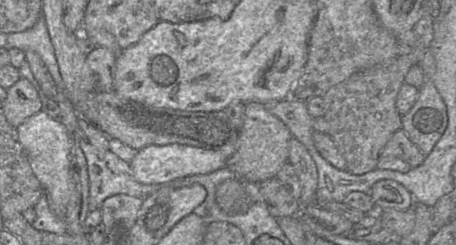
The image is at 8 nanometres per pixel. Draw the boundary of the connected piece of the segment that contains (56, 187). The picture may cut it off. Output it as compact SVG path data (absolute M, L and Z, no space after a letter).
M41 110L23 121L18 126L17 132L31 169L47 195L51 211L58 218L66 221L68 205L74 192L74 183L70 166L71 141L65 126L58 119L50 117Z

